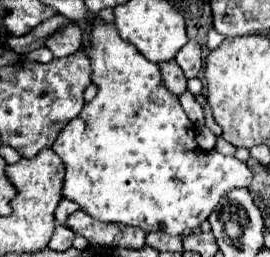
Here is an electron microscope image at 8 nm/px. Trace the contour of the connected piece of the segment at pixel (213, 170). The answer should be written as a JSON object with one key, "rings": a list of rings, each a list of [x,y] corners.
{"rings":[[[94,16],[94,24],[92,24],[92,32],[90,32],[90,48],[82,48],[84,54],[90,58],[90,64],[92,64],[92,84],[98,86],[98,92],[94,96],[92,102],[84,104],[82,112],[76,116],[76,120],[72,120],[64,132],[60,132],[56,144],[52,146],[52,150],[62,158],[64,166],[66,166],[66,178],[64,178],[64,198],[76,202],[80,206],[80,210],[84,210],[88,216],[92,216],[94,220],[100,220],[100,222],[116,222],[116,224],[124,224],[124,226],[134,226],[134,228],[140,228],[144,230],[146,234],[150,232],[164,232],[168,236],[180,236],[184,234],[186,230],[194,230],[198,228],[204,220],[208,220],[208,216],[214,212],[214,208],[218,206],[218,202],[234,188],[240,188],[240,186],[248,186],[250,180],[252,180],[252,172],[250,168],[236,160],[234,156],[224,156],[216,150],[202,150],[198,144],[196,144],[196,132],[194,132],[194,126],[190,122],[190,118],[186,116],[186,112],[182,110],[180,106],[180,100],[176,96],[172,96],[172,92],[168,92],[164,88],[164,82],[162,82],[162,76],[160,76],[160,68],[158,64],[152,64],[150,60],[144,60],[144,56],[140,56],[140,52],[132,46],[132,44],[126,44],[116,28],[112,24],[106,24],[102,18]]]}

